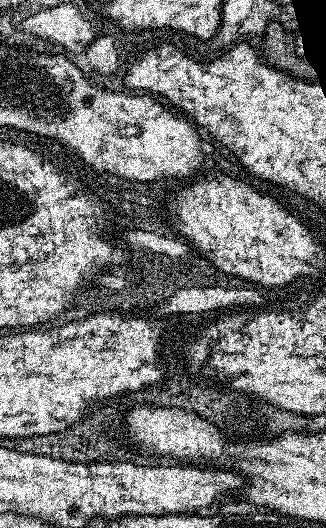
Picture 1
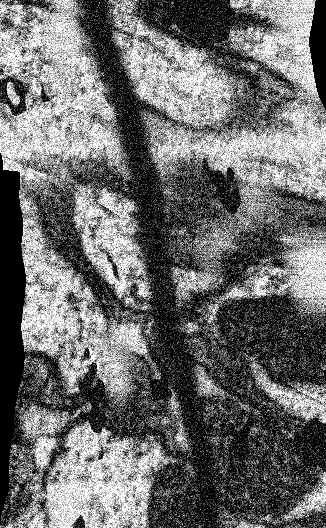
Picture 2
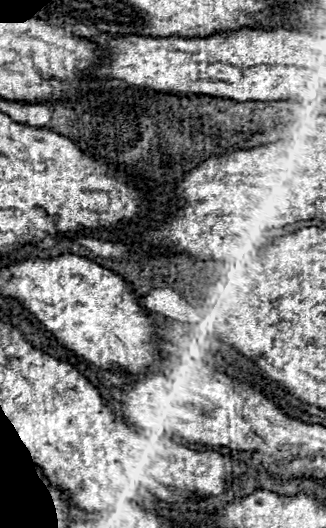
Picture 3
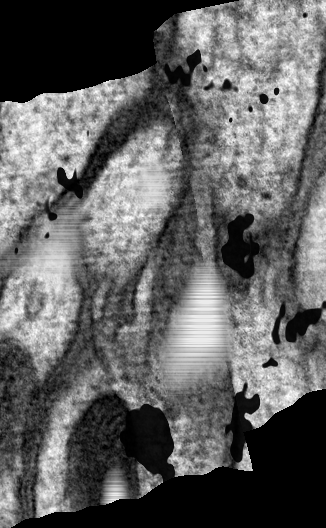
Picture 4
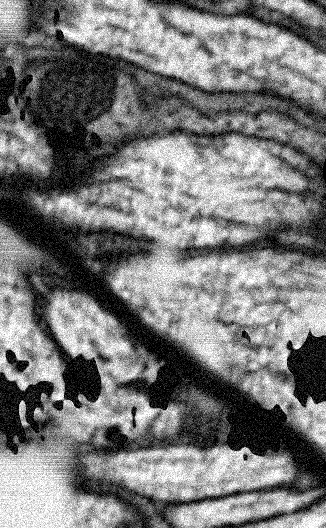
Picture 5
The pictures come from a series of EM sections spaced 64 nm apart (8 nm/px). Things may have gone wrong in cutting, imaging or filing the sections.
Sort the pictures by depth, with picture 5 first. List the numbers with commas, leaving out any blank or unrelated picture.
5, 3, 1, 4, 2

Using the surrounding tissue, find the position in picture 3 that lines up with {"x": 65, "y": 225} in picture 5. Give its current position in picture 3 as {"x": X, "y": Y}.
{"x": 137, "y": 254}

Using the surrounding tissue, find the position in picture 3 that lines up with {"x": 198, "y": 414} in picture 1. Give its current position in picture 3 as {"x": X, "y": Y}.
{"x": 164, "y": 141}

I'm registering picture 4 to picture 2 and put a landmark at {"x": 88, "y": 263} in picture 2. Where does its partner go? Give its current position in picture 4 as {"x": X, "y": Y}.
{"x": 101, "y": 165}

